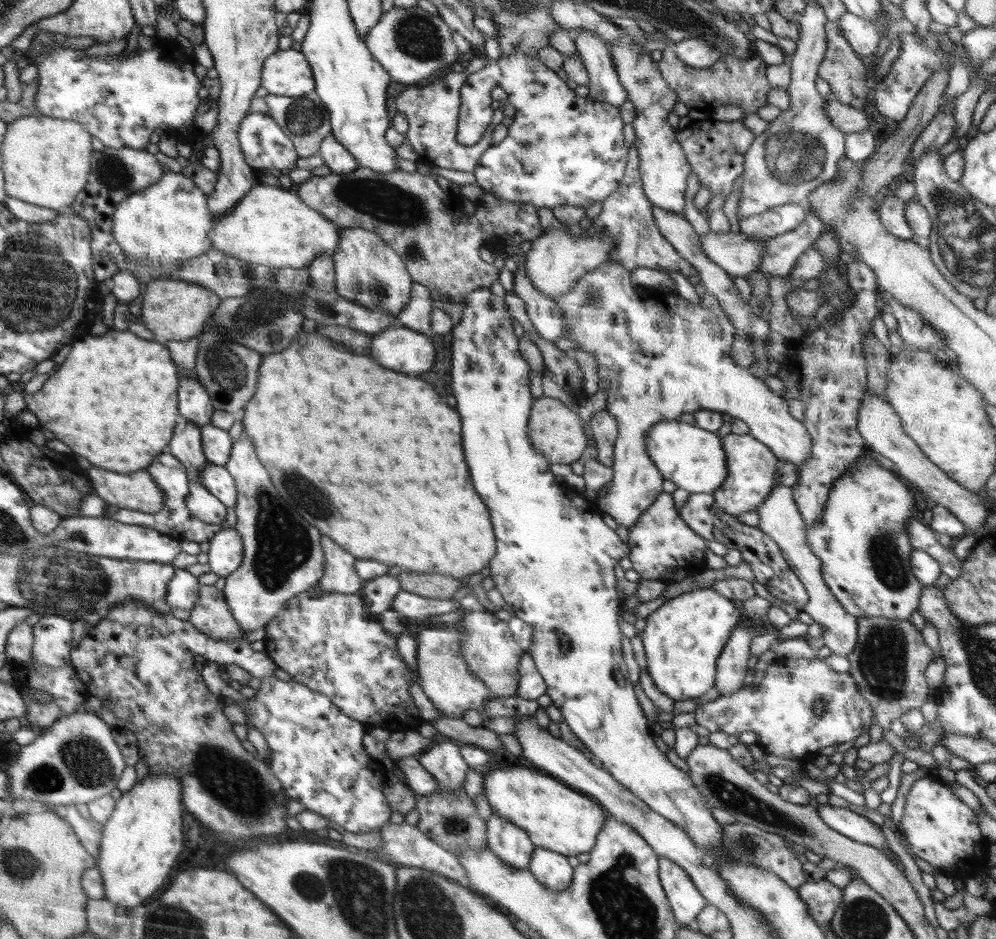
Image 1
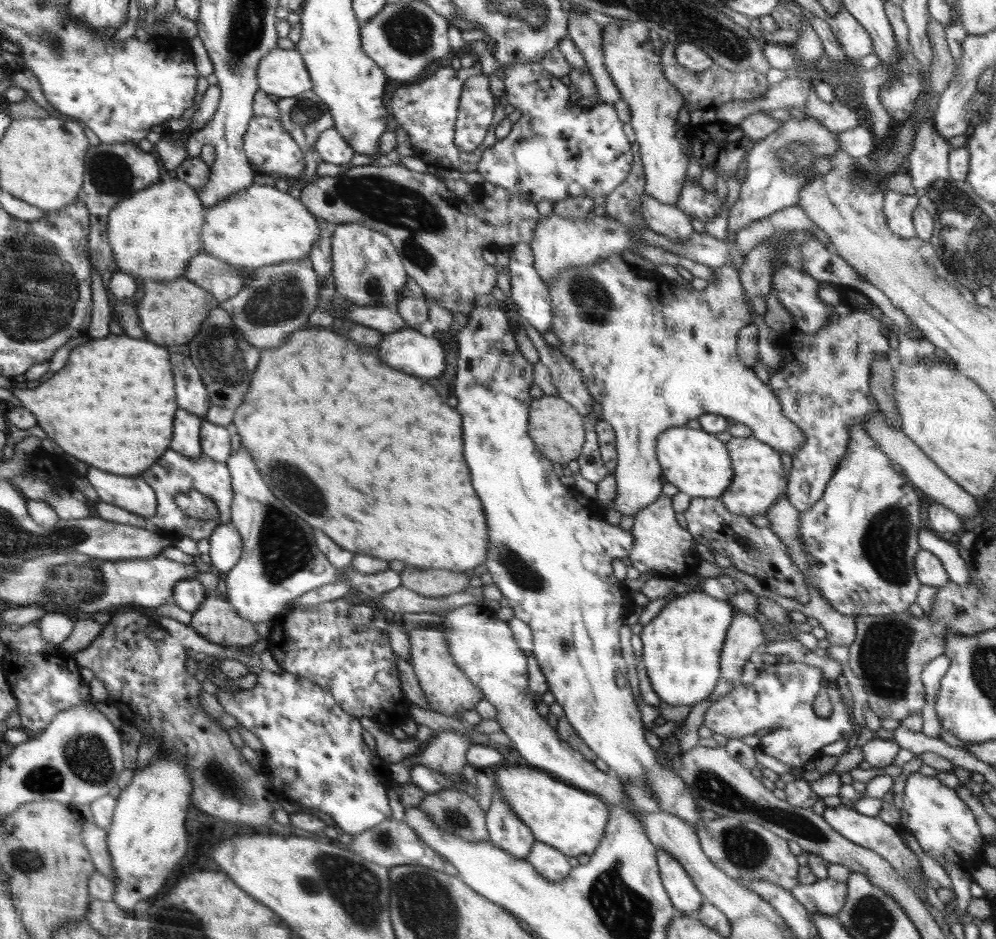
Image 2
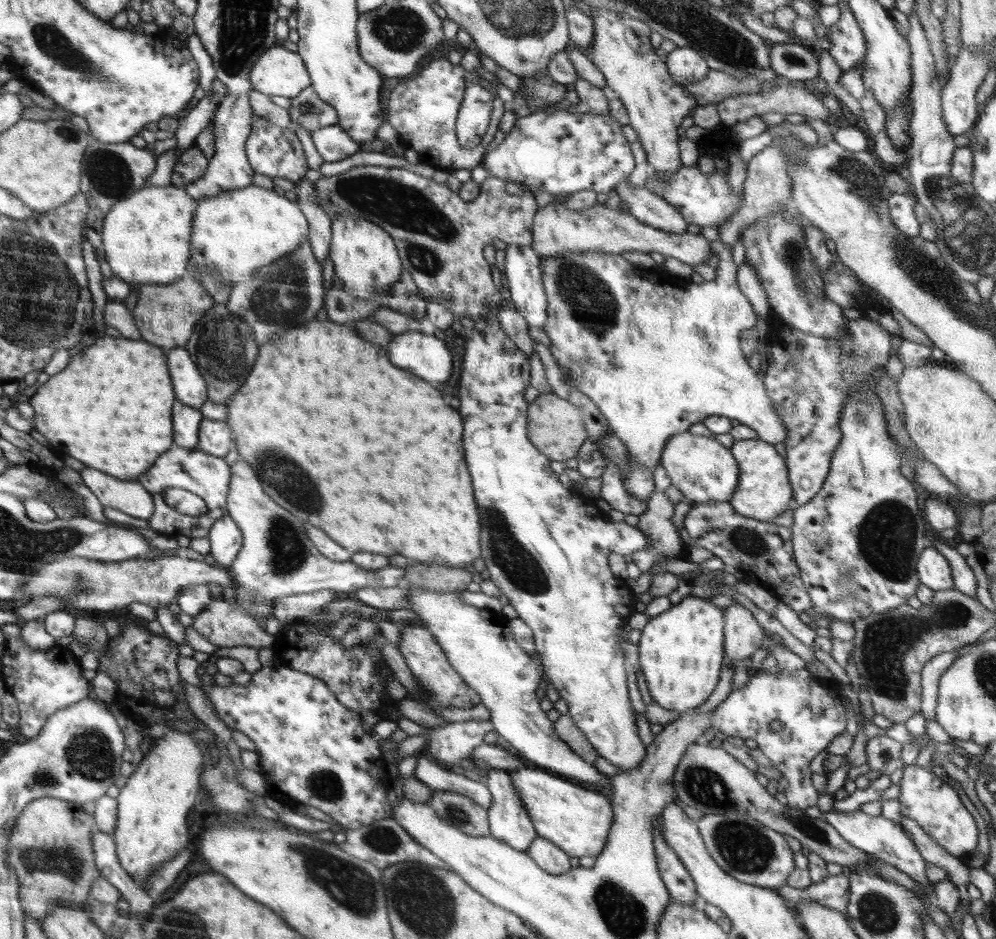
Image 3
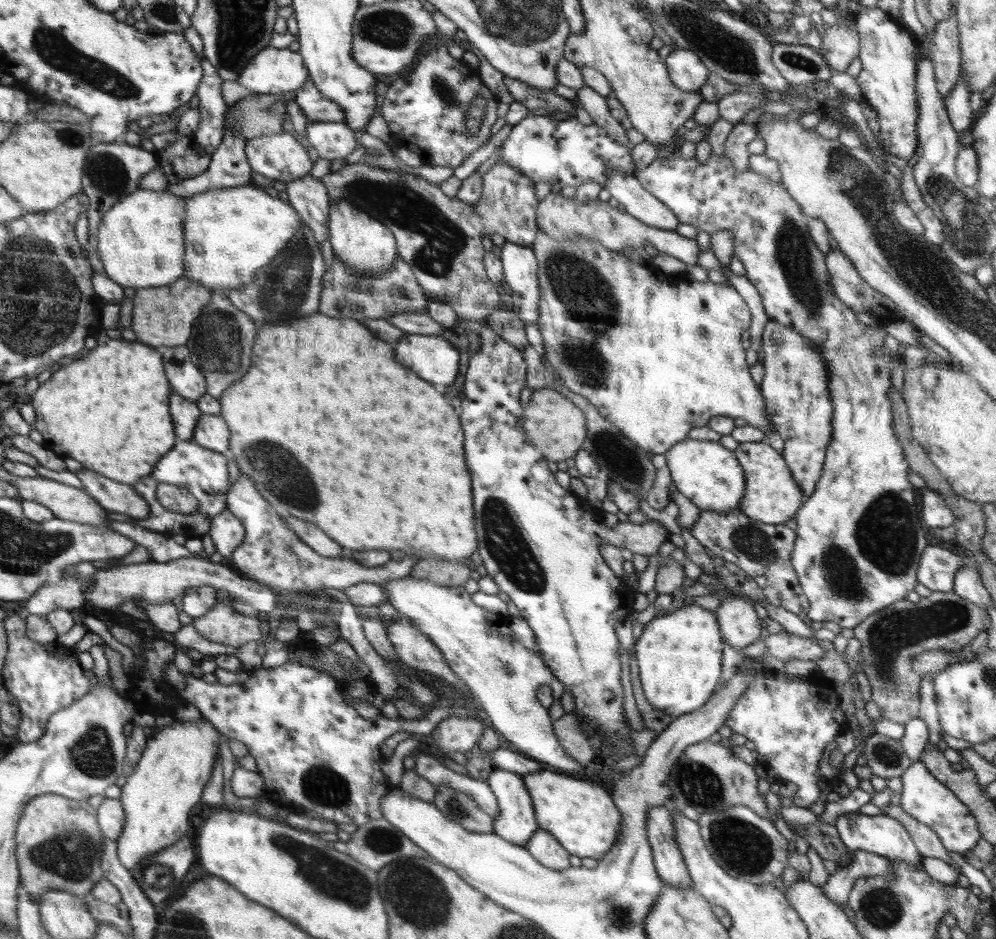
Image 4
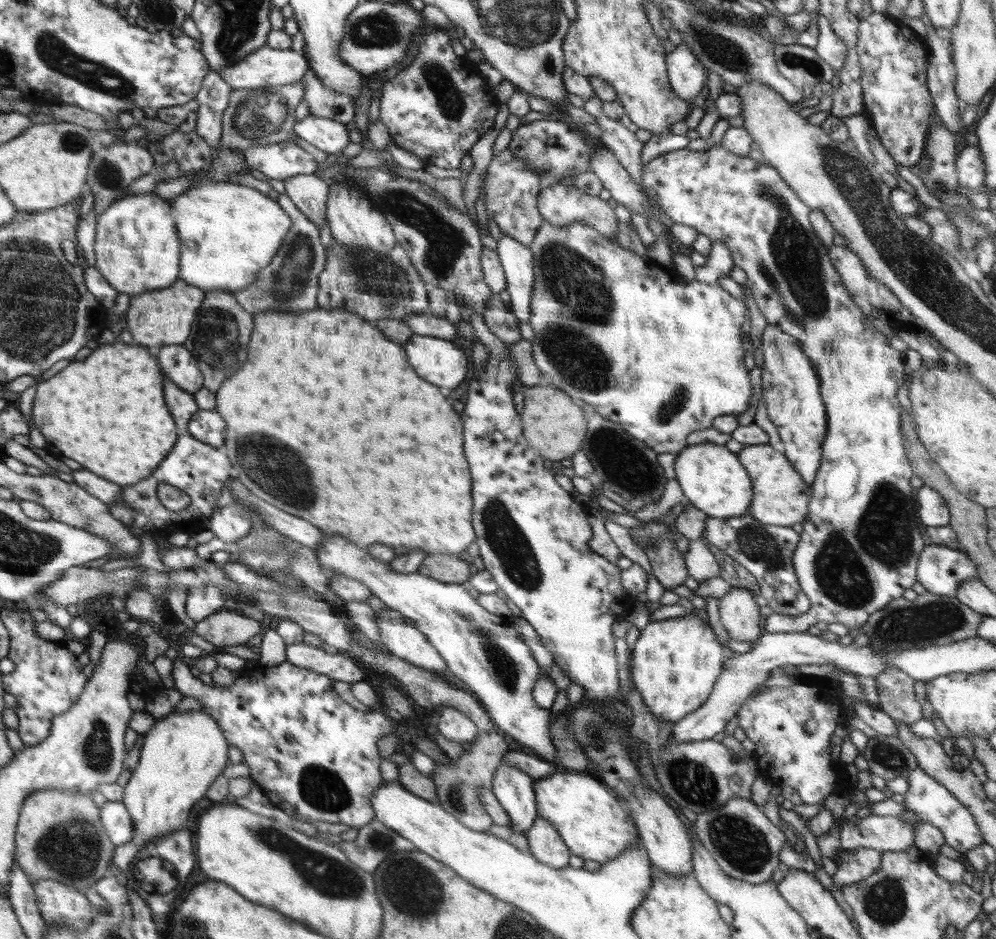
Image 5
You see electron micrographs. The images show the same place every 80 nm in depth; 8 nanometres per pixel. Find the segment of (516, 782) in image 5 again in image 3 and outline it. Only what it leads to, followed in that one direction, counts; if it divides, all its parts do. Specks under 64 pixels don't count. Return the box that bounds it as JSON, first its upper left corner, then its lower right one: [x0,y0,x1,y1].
[484,769,537,851]

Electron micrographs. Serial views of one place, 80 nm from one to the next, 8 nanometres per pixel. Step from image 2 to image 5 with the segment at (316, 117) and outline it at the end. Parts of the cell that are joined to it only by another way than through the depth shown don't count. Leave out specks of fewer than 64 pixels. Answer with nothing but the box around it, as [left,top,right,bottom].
[301,70,355,125]

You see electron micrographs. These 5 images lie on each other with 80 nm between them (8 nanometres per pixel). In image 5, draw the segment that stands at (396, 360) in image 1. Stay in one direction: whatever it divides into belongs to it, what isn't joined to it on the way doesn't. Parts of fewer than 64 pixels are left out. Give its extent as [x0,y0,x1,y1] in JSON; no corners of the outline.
[404,335,468,392]

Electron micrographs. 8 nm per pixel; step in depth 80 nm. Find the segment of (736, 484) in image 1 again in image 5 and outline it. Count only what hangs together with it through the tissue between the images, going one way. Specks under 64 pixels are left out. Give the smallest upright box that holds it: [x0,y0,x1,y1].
[737,443,812,527]

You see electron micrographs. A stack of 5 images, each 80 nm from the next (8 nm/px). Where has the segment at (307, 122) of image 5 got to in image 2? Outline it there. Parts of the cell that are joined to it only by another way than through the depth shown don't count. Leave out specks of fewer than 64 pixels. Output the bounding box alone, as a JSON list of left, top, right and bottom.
[315,127,355,165]

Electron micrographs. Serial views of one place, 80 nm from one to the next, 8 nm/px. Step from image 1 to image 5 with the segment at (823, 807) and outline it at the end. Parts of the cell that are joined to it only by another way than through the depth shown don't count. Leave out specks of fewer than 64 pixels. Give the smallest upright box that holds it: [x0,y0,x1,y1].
[839,804,920,852]

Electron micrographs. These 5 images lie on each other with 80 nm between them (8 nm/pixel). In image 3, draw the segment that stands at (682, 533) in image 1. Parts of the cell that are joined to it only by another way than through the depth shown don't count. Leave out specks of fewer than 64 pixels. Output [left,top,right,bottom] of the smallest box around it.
[631,462,688,572]

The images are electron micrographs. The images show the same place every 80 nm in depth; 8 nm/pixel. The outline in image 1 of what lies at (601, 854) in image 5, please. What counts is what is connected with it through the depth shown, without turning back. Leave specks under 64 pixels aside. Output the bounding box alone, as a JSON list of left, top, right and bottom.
[482,766,608,857]

